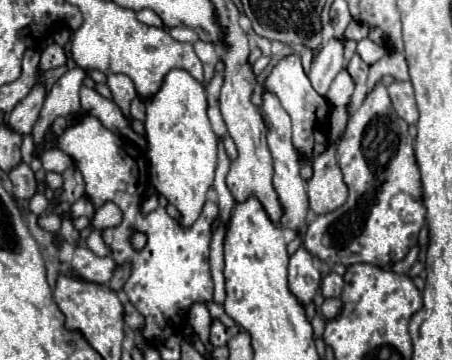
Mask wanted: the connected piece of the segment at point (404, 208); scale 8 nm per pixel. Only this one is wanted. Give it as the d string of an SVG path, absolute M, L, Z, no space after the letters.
M378 82L352 114L338 142L338 164L350 196L344 206L308 224L302 246L312 256L324 262L342 262L344 266L356 262L386 266L408 254L426 218L412 142L408 124L394 112L386 86Z

